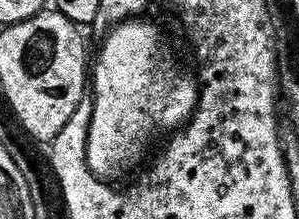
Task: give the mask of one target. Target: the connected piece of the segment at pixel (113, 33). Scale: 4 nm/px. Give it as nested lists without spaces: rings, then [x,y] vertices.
[[[130,18],[122,20],[120,24],[114,24],[112,28],[104,33],[105,41],[101,44],[101,49],[97,52],[97,57],[91,60],[91,95],[93,97],[93,109],[91,110],[91,118],[89,119],[89,133],[87,134],[87,142],[85,143],[85,161],[87,166],[101,177],[102,180],[109,182],[114,178],[112,176],[121,176],[124,172],[129,172],[141,159],[145,156],[145,151],[153,144],[156,136],[164,137],[166,134],[172,133],[174,130],[182,127],[185,121],[193,114],[194,108],[197,106],[197,93],[199,85],[192,75],[189,76],[165,53],[165,44],[161,41],[161,36],[157,33],[157,28],[153,24],[148,24],[145,18]]]

